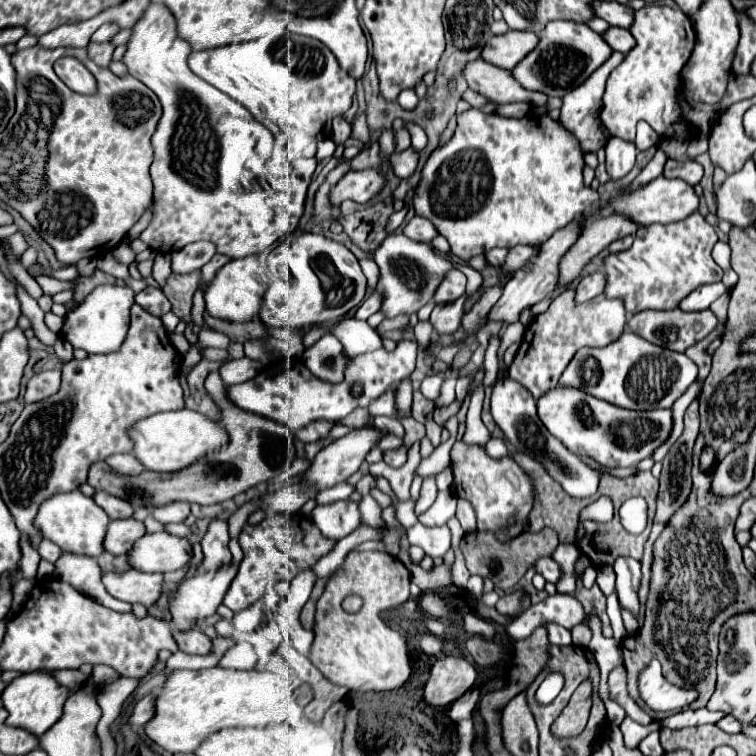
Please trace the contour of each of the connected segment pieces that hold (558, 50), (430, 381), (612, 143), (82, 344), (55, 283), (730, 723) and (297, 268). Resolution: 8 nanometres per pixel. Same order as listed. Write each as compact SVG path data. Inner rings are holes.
M566 20L548 22L548 26L540 32L540 44L532 54L528 54L514 70L514 78L526 90L538 90L546 96L564 96L568 90L580 86L606 58L610 58L612 48L604 42L604 38L594 32L586 24L574 24Z
M440 374L426 376L426 378L422 380L420 392L422 392L428 400L436 400L436 396L438 396L438 392L440 392L440 384L442 384L442 376L440 376Z
M610 138L606 142L606 170L612 180L624 178L634 168L636 146L622 138Z
M98 286L84 302L66 314L62 324L62 338L72 344L72 348L82 348L88 354L110 354L116 352L128 332L130 308L134 304L134 292L126 286Z
M40 276L38 278L38 284L42 290L44 290L44 294L54 295L63 290L70 290L74 287L74 281L60 281L52 277Z
M730 715L722 718L716 725L727 733L740 733L742 728L742 723Z
M322 234L290 236L268 254L268 270L274 282L264 294L260 320L272 328L296 330L340 318L360 306L366 296L366 276L360 274L356 256ZM316 270L322 270L322 280Z

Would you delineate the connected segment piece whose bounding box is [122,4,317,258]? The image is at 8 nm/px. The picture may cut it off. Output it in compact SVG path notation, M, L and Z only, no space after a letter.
M150 4L150 8L146 10L146 14L142 16L142 20L132 30L134 30L134 34L132 34L132 40L128 42L128 50L126 50L124 58L122 58L122 62L128 66L128 72L134 78L138 78L148 88L152 88L152 92L160 98L162 108L164 108L164 114L162 114L162 118L158 122L158 128L152 134L154 162L150 166L150 176L152 176L152 182L154 182L154 200L152 200L150 208L154 210L154 218L152 218L150 226L140 234L140 240L146 242L148 248L152 248L154 252L162 252L162 254L182 250L186 244L192 244L192 242L198 242L198 240L210 240L210 242L216 244L218 254L226 254L230 258L246 258L246 256L260 254L270 244L274 244L278 238L294 232L298 228L298 220L300 220L300 216L304 212L306 190L308 190L308 184L310 184L314 168L316 168L317 147L312 148L312 146L316 146L316 142L304 142L304 138L284 138L284 134L272 134L272 132L268 132L266 126L262 126L260 122L256 122L252 118L252 114L248 114L248 110L242 104L238 104L240 102L228 98L228 94L216 90L212 84L208 84L202 78L198 78L188 68L188 64L186 64L186 58L192 52L192 48L188 46L188 42L184 42L184 38L180 38L176 34L176 20L174 20L174 16L170 14L170 10L166 6L162 6L162 4Z

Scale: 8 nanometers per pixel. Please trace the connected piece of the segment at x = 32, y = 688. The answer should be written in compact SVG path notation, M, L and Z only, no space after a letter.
M30 672L30 674L22 674L16 680L12 680L6 690L2 692L2 702L4 708L8 710L8 726L12 728L22 728L28 730L30 734L34 734L36 738L40 738L44 732L48 732L60 718L62 718L62 706L68 698L70 690L60 686L52 676L40 674L40 672Z

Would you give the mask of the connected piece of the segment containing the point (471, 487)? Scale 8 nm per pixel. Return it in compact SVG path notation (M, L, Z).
M462 440L452 446L450 464L454 476L452 492L472 504L478 518L478 530L490 530L496 534L500 528L504 528L508 536L518 536L524 532L524 524L536 500L536 488L526 470L522 470L510 456L494 460L482 446L468 446Z

